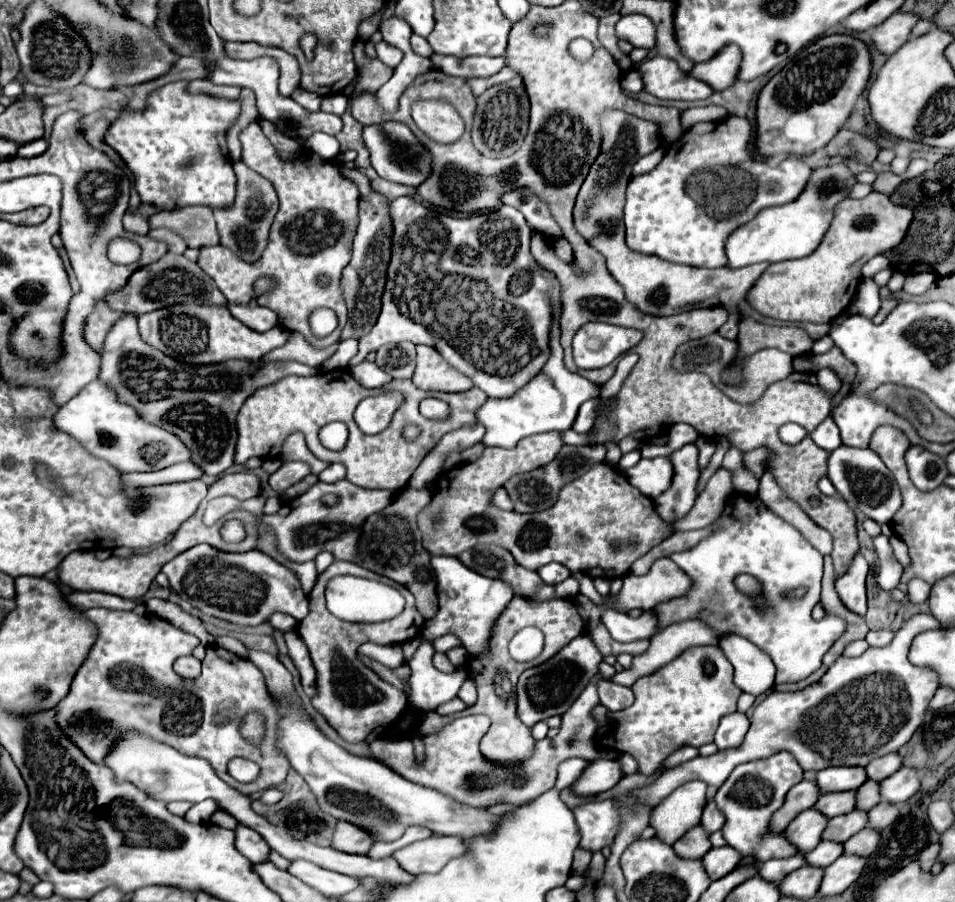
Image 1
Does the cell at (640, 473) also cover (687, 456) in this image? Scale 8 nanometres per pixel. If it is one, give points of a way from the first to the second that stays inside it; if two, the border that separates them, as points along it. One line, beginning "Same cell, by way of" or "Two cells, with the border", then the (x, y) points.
Two cells, with the border (654, 499), (663, 494), (671, 485), (673, 467), (669, 457)

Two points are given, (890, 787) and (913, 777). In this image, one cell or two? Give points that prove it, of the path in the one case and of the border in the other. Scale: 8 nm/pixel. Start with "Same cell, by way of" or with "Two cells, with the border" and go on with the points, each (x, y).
Same cell, by way of (907, 787)

